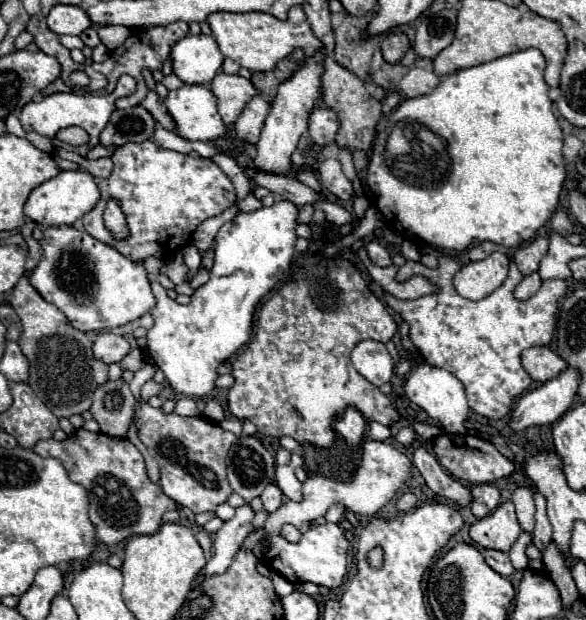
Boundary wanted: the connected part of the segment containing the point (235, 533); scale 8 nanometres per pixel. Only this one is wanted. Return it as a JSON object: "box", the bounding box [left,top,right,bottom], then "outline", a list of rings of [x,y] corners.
{"box":[202,505,254,577],"outline":[[[246,505],[246,507],[238,507],[236,515],[224,523],[224,527],[214,537],[214,555],[208,559],[208,563],[202,569],[204,577],[224,573],[230,567],[234,553],[242,547],[242,541],[252,531],[252,519],[254,519],[254,511]]]}

